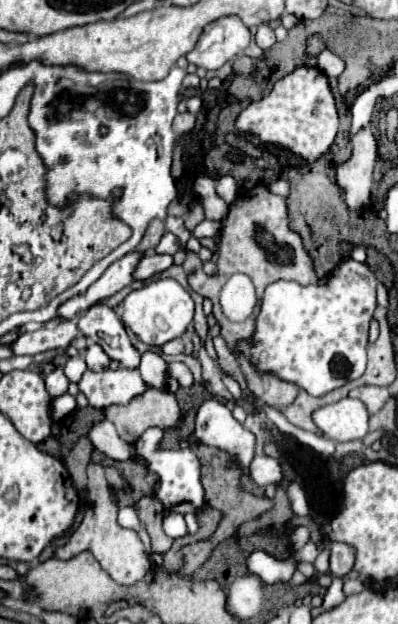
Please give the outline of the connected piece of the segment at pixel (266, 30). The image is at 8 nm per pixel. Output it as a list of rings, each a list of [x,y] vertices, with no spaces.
[[[262,24],[262,26],[258,26],[258,32],[256,32],[254,40],[256,40],[256,44],[258,44],[262,50],[270,50],[270,48],[276,44],[274,30],[272,30],[268,24]]]

